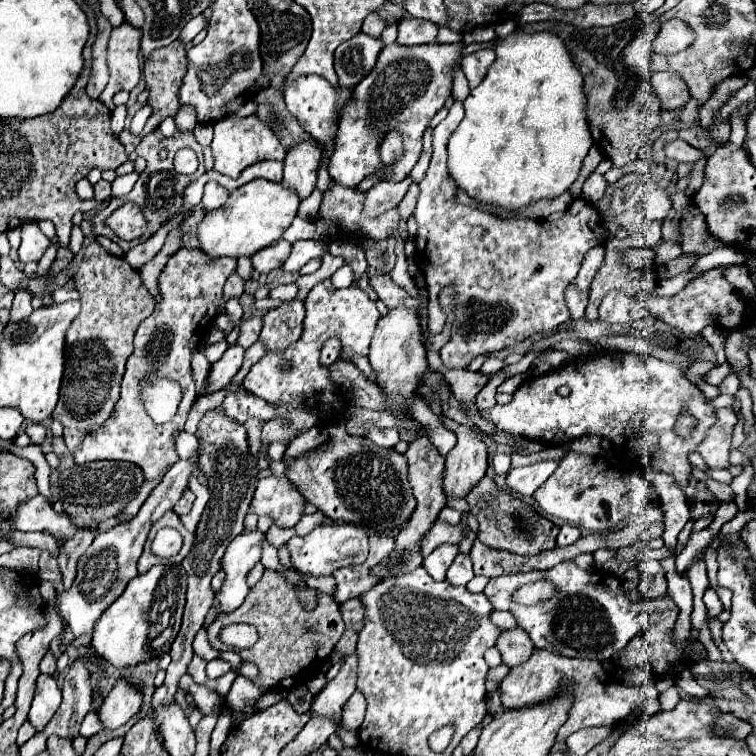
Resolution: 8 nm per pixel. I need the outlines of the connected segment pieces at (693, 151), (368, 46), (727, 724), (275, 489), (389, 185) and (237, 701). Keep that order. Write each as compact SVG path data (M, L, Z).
M680 138L674 140L674 142L668 142L666 148L664 148L664 152L666 152L668 158L674 158L676 162L688 162L688 164L694 164L696 160L700 160L700 158L706 156L704 150L688 144L688 142L680 140Z
M364 32L356 34L352 40L340 44L334 52L334 70L338 74L340 86L356 86L374 68L384 42L372 38Z
M722 714L718 718L718 728L726 728L726 732L730 732L730 736L744 740L744 736L748 736L750 732L750 724L744 724L744 720L736 718L734 714Z
M272 474L258 482L252 508L258 516L268 514L280 526L290 528L302 516L304 496L286 478L278 478Z
M406 176L400 182L384 180L384 182L376 184L374 188L370 188L366 194L366 216L374 218L390 208L396 208L400 204L402 196L408 192L410 184L412 184L412 178Z
M238 674L236 680L234 680L234 684L232 684L232 688L230 688L230 692L228 692L228 704L232 706L232 710L252 714L254 712L252 704L254 704L254 700L262 692L264 692L262 688L254 688L254 684L246 676Z

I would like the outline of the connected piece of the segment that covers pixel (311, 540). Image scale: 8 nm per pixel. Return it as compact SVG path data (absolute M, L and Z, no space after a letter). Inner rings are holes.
M324 524L314 528L306 536L290 538L286 546L290 550L290 560L296 570L320 576L320 574L332 574L334 570L350 564L362 564L368 556L368 534L350 524Z

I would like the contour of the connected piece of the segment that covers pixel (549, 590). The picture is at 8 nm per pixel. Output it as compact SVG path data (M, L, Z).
M538 580L536 582L528 583L519 588L514 593L514 601L520 604L534 604L538 600L546 600L554 594L554 586L547 580Z

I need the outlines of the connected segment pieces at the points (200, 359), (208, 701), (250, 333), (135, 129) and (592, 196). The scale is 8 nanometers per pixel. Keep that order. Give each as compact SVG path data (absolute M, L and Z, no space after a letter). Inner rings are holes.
M198 346L198 352L194 352L192 368L194 368L196 388L202 388L202 380L206 380L206 368L210 368L210 362L207 360L206 356L202 354L202 346Z
M190 674L180 680L180 688L182 688L182 690L188 690L188 692L194 696L196 706L200 706L202 714L212 714L212 712L216 710L216 706L228 706L228 704L226 704L226 696L220 696L220 694L208 690L208 688L198 686L198 684L192 680Z
M248 318L248 320L244 320L242 326L240 326L238 344L240 344L242 348L252 346L252 344L258 340L260 328L262 328L262 318Z
M144 104L144 106L134 114L132 124L130 124L130 132L132 132L134 136L140 136L148 118L150 118L150 106L148 106L148 104Z
M591 173L582 187L582 196L588 202L594 202L604 195L607 181L603 175Z

